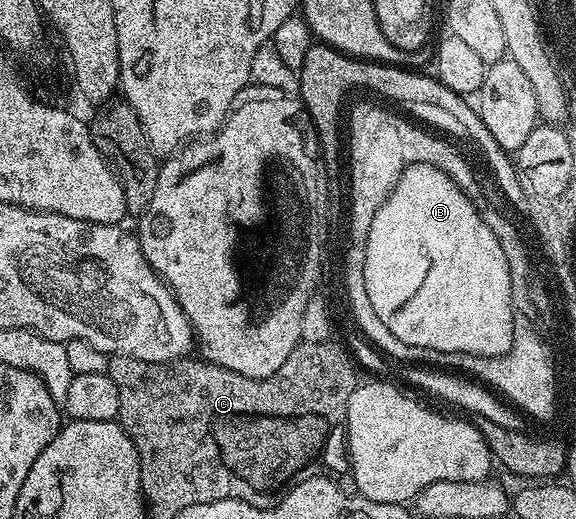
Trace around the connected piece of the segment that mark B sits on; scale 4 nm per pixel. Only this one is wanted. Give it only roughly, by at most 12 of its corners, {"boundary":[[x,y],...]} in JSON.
{"boundary":[[410,165],[368,227],[380,323],[513,350],[508,259],[479,206]]}

